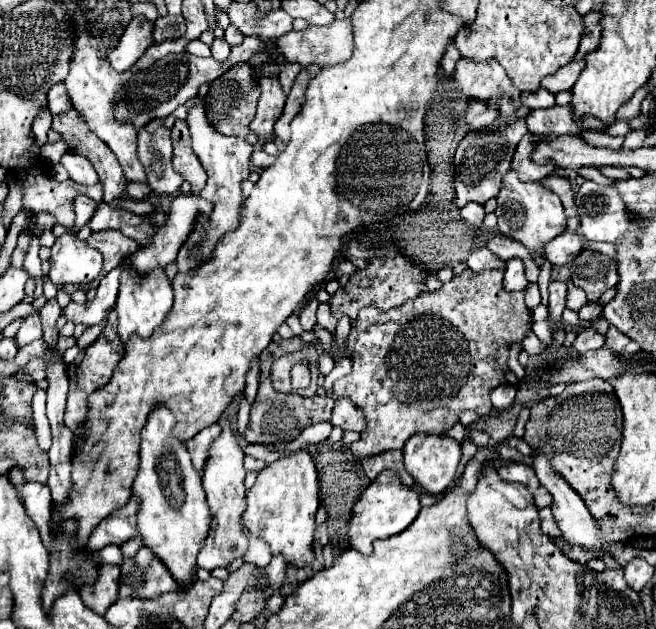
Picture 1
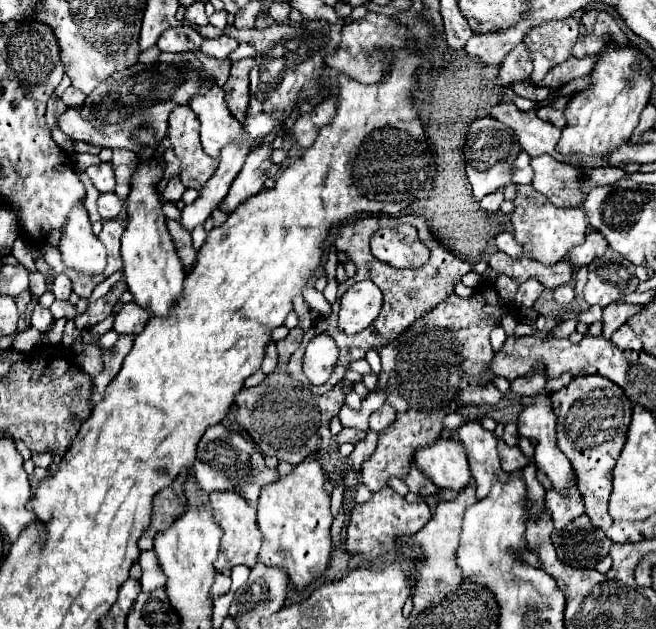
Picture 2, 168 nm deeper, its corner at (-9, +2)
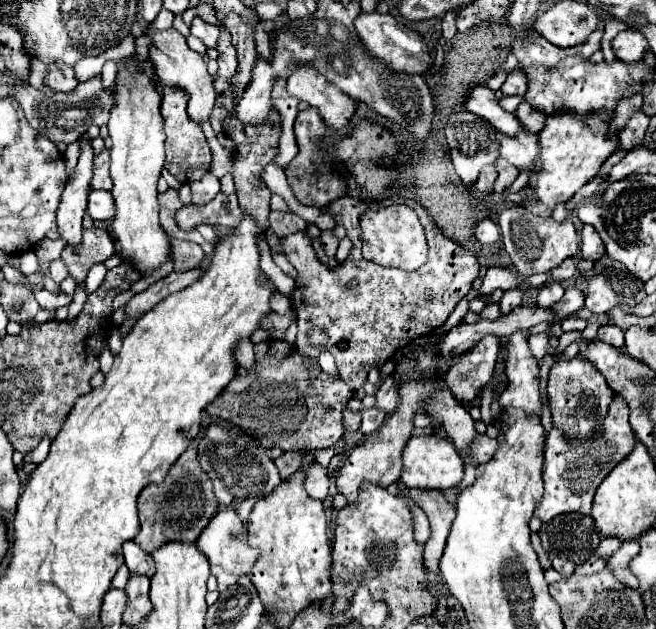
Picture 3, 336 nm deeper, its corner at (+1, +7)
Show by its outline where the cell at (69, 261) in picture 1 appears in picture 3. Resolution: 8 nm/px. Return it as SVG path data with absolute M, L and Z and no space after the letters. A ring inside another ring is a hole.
M83 135L79 163L65 185L65 191L61 195L61 203L57 209L59 235L63 239L67 239L67 243L71 243L71 245L81 243L81 221L83 221L83 215L87 209L91 177L93 177L93 147L91 147L87 135Z

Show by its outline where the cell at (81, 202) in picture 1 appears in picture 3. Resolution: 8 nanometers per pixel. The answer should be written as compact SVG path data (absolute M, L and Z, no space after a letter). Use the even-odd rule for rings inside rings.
M91 191L87 213L95 221L109 221L115 217L115 201L109 191Z

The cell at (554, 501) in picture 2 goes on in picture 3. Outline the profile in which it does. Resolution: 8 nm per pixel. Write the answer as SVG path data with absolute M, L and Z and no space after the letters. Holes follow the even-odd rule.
M619 395L613 397L605 423L593 433L577 437L577 441L565 439L565 435L557 427L553 427L545 443L545 465L543 465L545 497L535 509L535 517L539 517L541 521L551 521L561 513L589 515L595 489L605 479L605 475L609 475L611 469L633 451L633 447L635 447L635 433L629 425L629 407Z

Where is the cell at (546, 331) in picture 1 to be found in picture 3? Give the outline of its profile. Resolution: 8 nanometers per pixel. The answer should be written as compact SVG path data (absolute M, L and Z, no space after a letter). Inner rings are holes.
M549 281L549 283L545 283L543 287L541 287L541 291L539 291L537 297L537 305L539 307L551 307L551 305L555 305L561 297L563 297L563 287L561 287L561 283L557 283L557 281Z

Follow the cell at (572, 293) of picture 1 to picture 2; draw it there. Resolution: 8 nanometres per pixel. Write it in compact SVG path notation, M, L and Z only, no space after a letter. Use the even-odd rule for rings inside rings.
M593 305L589 308L589 310L585 312L580 312L579 314L580 321L588 325L600 320L601 316L602 308L599 305Z

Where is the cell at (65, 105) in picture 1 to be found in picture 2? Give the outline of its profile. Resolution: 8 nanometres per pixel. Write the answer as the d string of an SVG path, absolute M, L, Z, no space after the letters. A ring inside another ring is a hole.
M69 86L69 88L63 92L61 100L63 100L69 108L79 108L79 106L83 106L85 96L83 96L83 94L79 94L79 90L75 90L73 86Z

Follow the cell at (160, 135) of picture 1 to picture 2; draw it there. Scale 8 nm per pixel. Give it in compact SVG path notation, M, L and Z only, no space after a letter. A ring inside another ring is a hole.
M173 176L173 178L169 178L167 188L163 190L163 200L165 200L165 202L177 202L177 200L181 200L181 196L183 196L185 190L187 190L187 188L183 186L181 178L179 178L179 176Z

